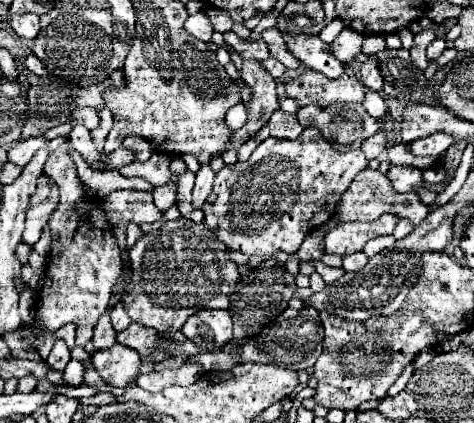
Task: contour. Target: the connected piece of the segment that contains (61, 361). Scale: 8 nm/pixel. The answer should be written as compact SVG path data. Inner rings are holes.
M56 340L56 344L54 344L54 348L52 348L46 364L48 364L50 368L62 372L68 362L70 362L70 350L68 350L66 342L64 342L64 340Z

